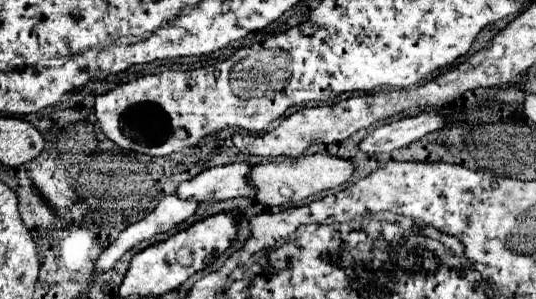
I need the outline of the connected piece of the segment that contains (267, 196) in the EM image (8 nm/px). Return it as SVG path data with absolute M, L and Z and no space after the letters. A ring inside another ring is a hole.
M305 155L291 163L263 163L257 165L251 173L251 183L257 187L255 199L267 207L279 207L285 203L297 203L303 201L315 193L321 193L325 189L335 189L351 179L355 173L355 165L347 159L333 157L333 155Z

